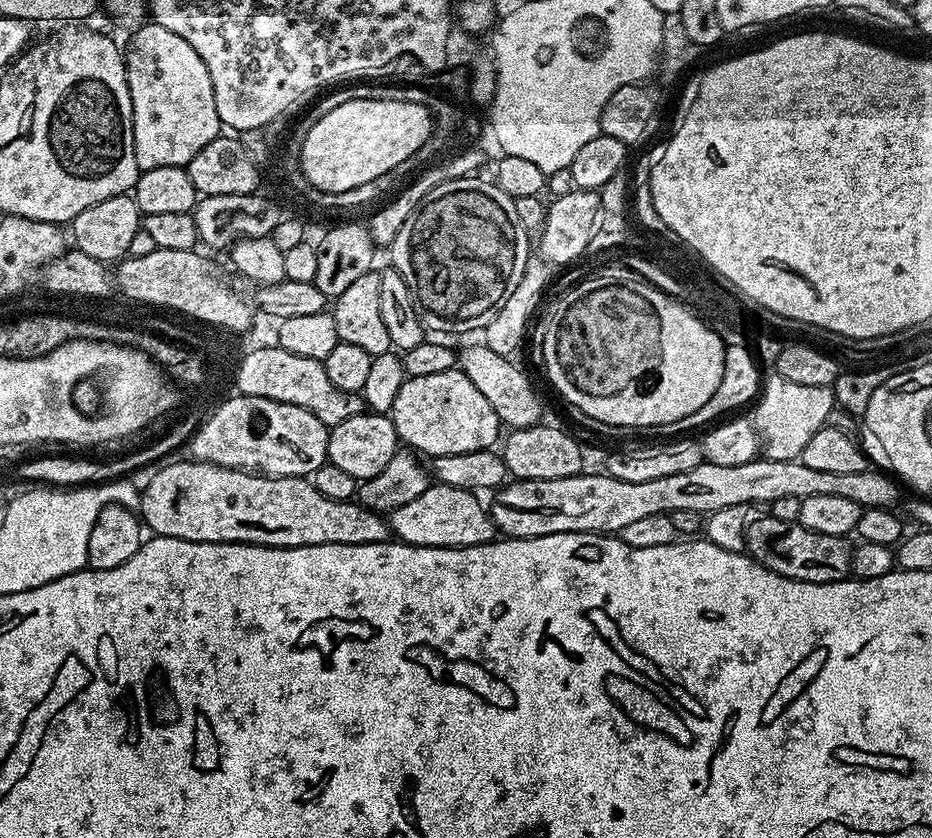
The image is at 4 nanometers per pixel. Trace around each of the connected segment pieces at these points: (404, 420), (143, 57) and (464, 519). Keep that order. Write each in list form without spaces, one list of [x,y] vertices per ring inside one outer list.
[[[456,368],[442,374],[426,374],[426,378],[407,377],[402,390],[398,390],[398,398],[394,398],[390,415],[397,437],[403,443],[405,440],[409,449],[428,458],[492,448],[495,440],[501,439],[502,425],[498,414],[494,414],[494,406],[490,406],[478,386]]]
[[[144,22],[133,32],[136,33],[129,38],[128,48],[126,44],[123,54],[124,69],[128,75],[130,102],[132,103],[132,125],[134,126],[134,154],[136,155],[136,161],[141,172],[154,170],[158,166],[178,166],[183,168],[192,161],[194,154],[198,154],[198,150],[202,150],[210,142],[214,142],[214,138],[221,135],[222,132],[222,125],[218,118],[218,106],[214,106],[214,82],[210,82],[210,70],[206,70],[206,62],[202,62],[202,58],[198,58],[198,53],[194,50],[194,46],[190,46],[190,42],[186,42],[186,38],[181,38],[178,34],[174,34],[174,30],[166,30],[166,26],[158,26],[154,22]]]
[[[432,482],[423,494],[418,494],[418,498],[387,513],[386,519],[391,535],[401,544],[435,548],[465,548],[488,544],[497,539],[498,529],[492,521],[491,511],[485,505],[484,508],[480,505],[480,499],[477,493]]]

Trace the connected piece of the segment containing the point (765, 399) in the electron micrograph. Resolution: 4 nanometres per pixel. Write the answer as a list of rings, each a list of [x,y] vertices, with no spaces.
[[[777,374],[770,375],[763,381],[755,401],[756,416],[754,423],[762,441],[762,452],[767,459],[787,462],[795,461],[800,452],[818,434],[820,428],[825,427],[828,415],[834,410],[832,389],[822,386],[802,386],[801,383],[790,382]]]

